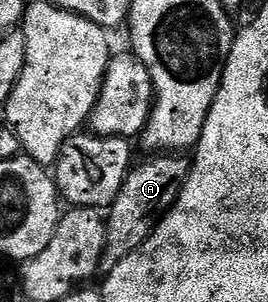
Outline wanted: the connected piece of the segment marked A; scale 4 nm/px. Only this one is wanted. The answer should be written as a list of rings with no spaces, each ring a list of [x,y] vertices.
[[[159,153],[150,156],[150,161],[134,164],[125,177],[119,195],[108,206],[105,217],[105,250],[101,256],[100,272],[108,275],[115,273],[124,265],[133,252],[140,249],[155,232],[159,222],[172,210],[178,201],[183,187],[189,184],[188,156],[179,153]]]

